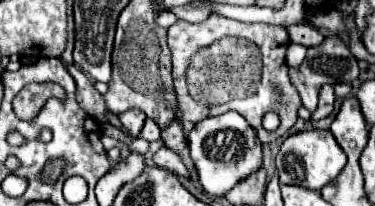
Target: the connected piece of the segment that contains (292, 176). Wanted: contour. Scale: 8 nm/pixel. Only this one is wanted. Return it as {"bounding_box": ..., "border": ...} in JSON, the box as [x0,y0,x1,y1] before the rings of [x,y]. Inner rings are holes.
{"bounding_box":[276,131,346,189],"border":[[[300,131],[284,139],[278,155],[276,155],[276,169],[280,175],[282,185],[300,185],[306,189],[322,189],[326,183],[330,183],[346,165],[346,155],[336,143],[334,135],[330,131]]]}

